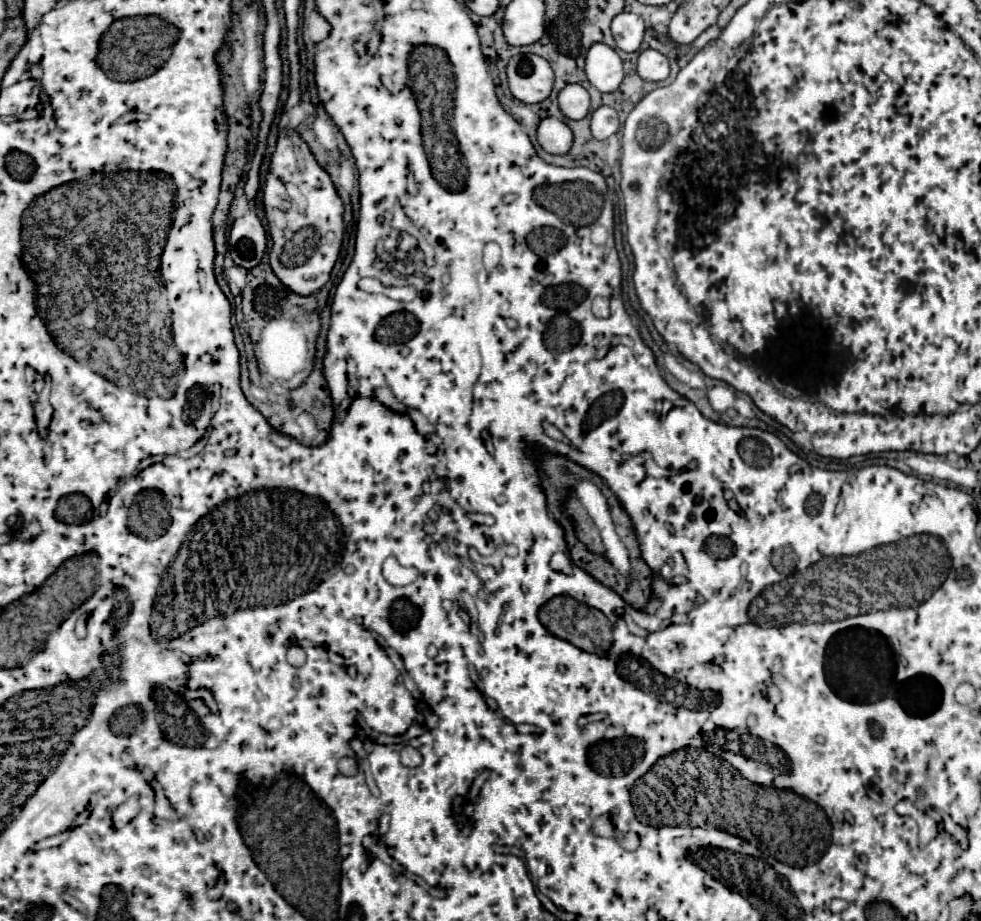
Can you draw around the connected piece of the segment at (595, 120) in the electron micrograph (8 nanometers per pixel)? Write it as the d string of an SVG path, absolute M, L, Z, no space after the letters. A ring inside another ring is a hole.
M600 106L598 110L592 112L590 130L596 140L606 140L606 138L614 136L618 132L618 128L620 128L620 122L618 122L618 114L614 108Z

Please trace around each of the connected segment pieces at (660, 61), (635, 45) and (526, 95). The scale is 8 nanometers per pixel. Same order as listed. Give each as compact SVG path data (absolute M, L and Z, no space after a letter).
M644 50L638 56L638 64L636 64L636 72L642 80L650 80L650 82L660 82L664 78L668 78L670 74L670 66L668 66L668 58L662 56L658 50Z
M622 12L614 16L612 20L612 36L620 50L624 52L636 52L644 38L644 22L638 14Z
M514 56L506 66L506 74L510 92L520 102L542 102L552 92L552 68L542 56Z

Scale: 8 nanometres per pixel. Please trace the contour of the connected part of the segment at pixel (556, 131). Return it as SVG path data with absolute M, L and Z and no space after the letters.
M544 118L538 126L538 142L548 154L566 154L572 144L572 130L556 118Z

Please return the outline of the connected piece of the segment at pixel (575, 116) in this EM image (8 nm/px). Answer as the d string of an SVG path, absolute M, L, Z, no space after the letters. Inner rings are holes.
M568 84L558 96L558 106L570 120L582 120L590 110L590 96L580 84Z

